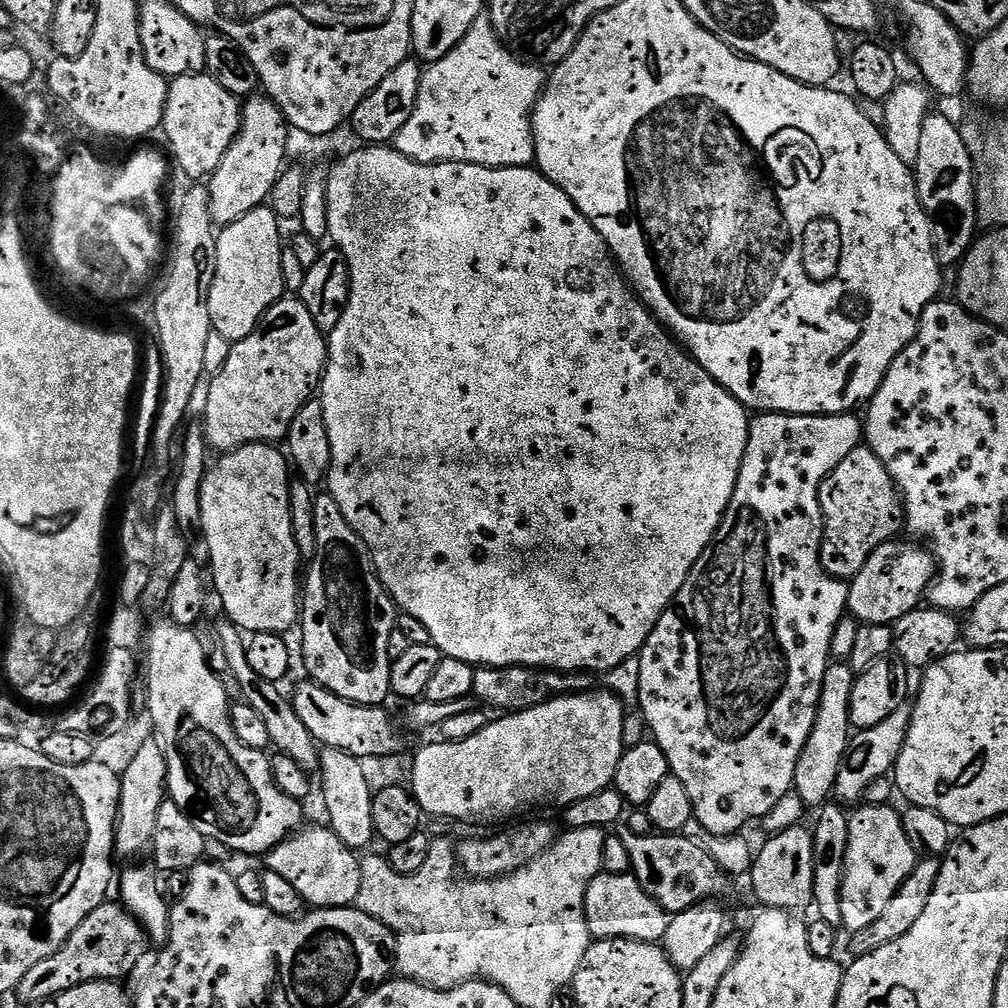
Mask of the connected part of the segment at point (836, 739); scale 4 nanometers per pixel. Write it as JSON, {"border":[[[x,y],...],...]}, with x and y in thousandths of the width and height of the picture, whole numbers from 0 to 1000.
{"border":[[[840,657],[822,658],[819,665],[819,673],[815,677],[815,688],[813,689],[813,699],[810,705],[810,715],[804,724],[804,732],[792,752],[790,761],[790,777],[788,779],[789,789],[796,792],[796,796],[803,803],[810,804],[822,797],[823,791],[829,784],[829,773],[833,767],[833,758],[837,751],[841,749],[843,741],[843,723],[845,722],[845,713],[843,712],[843,688],[847,685],[847,677],[850,668],[846,667]]]}

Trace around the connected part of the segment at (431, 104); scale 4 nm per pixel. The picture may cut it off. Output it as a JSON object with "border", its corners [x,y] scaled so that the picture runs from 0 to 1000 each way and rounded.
{"border":[[[475,16],[462,38],[437,60],[424,64],[417,76],[415,101],[407,121],[395,129],[391,146],[403,157],[416,163],[473,163],[483,167],[523,167],[531,160],[528,111],[540,90],[539,66],[522,63],[504,51],[492,35],[487,19]]]}

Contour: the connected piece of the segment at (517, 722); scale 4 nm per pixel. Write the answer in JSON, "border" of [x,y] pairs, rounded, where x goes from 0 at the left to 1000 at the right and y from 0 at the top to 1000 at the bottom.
{"border":[[[588,685],[585,687],[568,687],[565,690],[555,690],[549,694],[544,694],[538,700],[530,700],[526,704],[497,709],[492,712],[496,714],[489,713],[478,724],[474,724],[474,728],[470,728],[458,736],[436,736],[437,738],[423,739],[414,748],[413,755],[409,758],[407,785],[417,797],[417,805],[422,811],[434,810],[437,813],[457,813],[460,817],[492,817],[495,813],[504,813],[504,814],[507,814],[512,812],[507,812],[507,810],[514,809],[516,802],[544,802],[547,798],[564,800],[575,793],[585,792],[586,789],[593,788],[610,775],[611,761],[621,741],[621,735],[619,735],[619,706],[621,706],[621,699],[608,687]]]}

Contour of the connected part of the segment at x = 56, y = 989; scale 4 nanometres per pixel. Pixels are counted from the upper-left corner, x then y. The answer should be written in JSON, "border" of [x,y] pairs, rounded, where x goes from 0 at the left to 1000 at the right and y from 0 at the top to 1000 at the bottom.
{"border":[[[104,895],[85,907],[81,919],[65,931],[59,942],[50,946],[50,950],[42,950],[38,958],[30,961],[30,966],[26,966],[26,970],[22,970],[16,979],[15,987],[21,988],[28,996],[36,996],[39,992],[51,993],[73,978],[81,978],[81,974],[122,973],[122,968],[129,967],[138,958],[147,940],[149,934],[143,918],[137,916],[122,897]]]}

